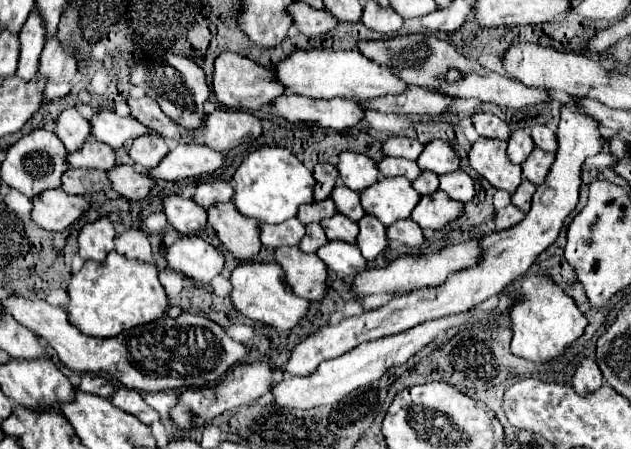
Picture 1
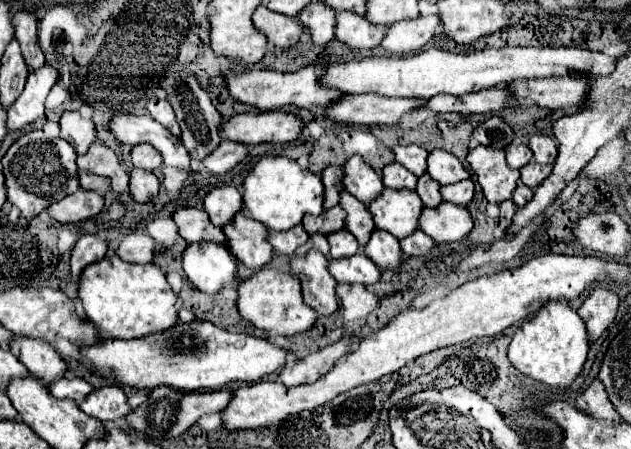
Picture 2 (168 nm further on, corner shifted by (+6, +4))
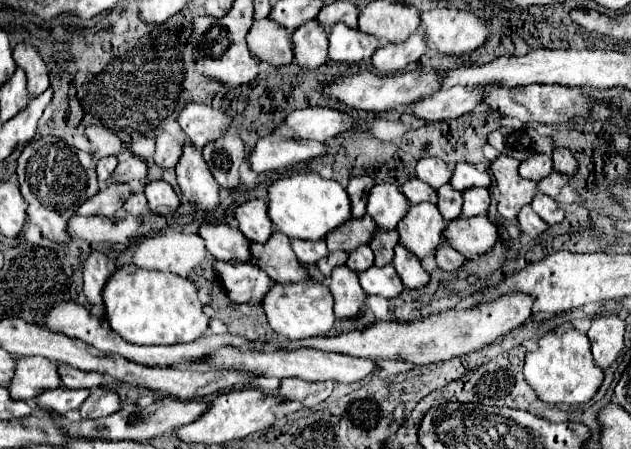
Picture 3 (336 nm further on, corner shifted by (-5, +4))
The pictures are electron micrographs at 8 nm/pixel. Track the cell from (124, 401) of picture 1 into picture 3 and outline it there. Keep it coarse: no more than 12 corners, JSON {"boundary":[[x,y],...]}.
{"boundary":[[91,389],[81,419],[99,419],[121,409],[119,395]]}

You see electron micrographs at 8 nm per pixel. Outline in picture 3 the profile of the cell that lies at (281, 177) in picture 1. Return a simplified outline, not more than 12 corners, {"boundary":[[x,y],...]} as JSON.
{"boundary":[[291,175],[269,187],[269,217],[291,239],[325,239],[353,219],[337,181]]}

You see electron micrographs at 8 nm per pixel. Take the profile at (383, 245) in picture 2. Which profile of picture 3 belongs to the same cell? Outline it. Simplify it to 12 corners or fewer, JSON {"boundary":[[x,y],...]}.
{"boundary":[[403,245],[393,265],[407,289],[421,289],[429,273]]}

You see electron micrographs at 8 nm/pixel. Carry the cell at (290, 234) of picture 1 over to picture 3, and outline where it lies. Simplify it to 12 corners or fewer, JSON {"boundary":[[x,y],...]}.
{"boundary":[[293,241],[303,265],[313,265],[329,253],[325,241]]}

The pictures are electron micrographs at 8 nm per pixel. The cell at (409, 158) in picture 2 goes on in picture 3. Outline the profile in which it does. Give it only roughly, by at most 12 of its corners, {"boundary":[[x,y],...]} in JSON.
{"boundary":[[437,157],[417,163],[417,177],[435,191],[449,183],[451,169]]}

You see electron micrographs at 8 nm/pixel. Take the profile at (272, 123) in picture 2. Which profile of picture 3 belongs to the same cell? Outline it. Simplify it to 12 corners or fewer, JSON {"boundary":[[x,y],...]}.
{"boundary":[[331,107],[289,113],[295,139],[327,141],[351,131],[355,119]]}

